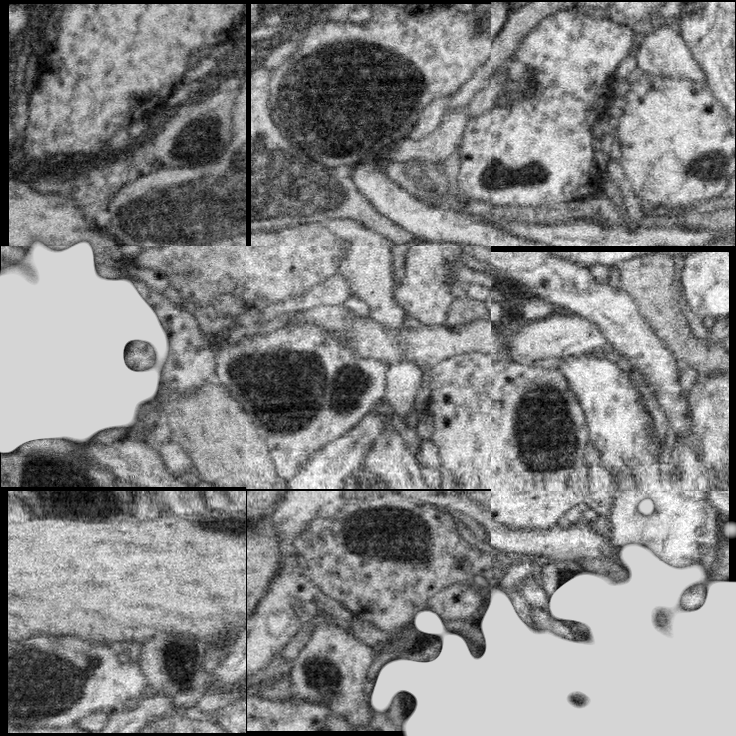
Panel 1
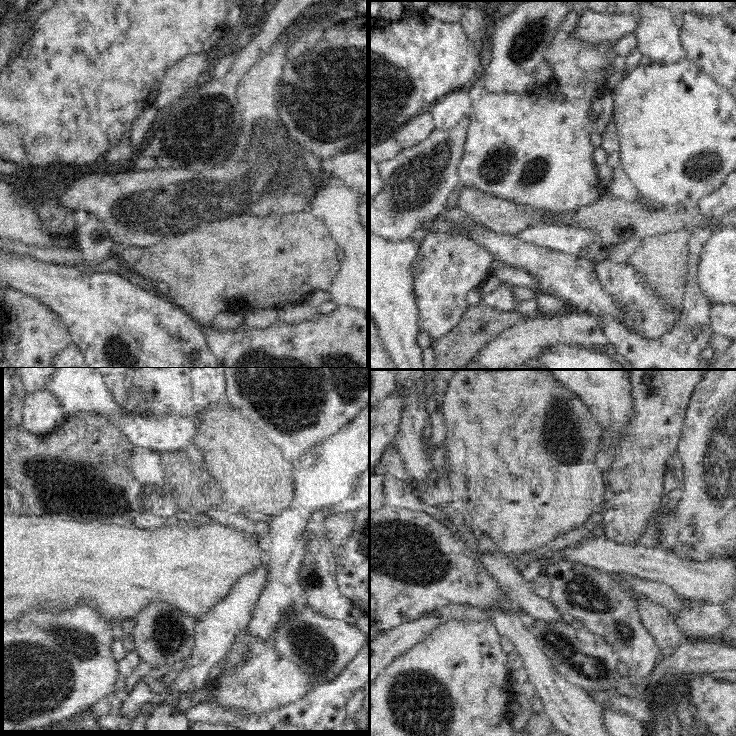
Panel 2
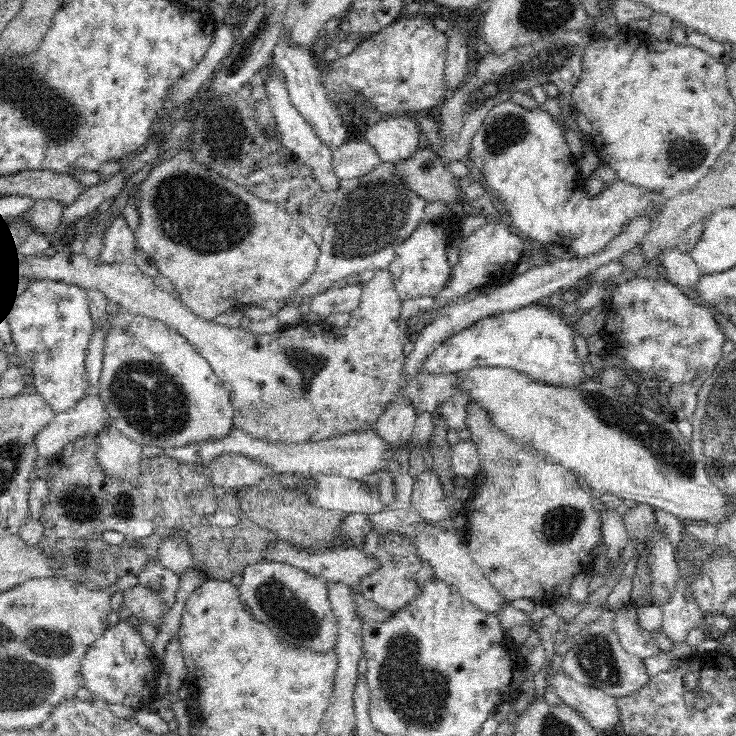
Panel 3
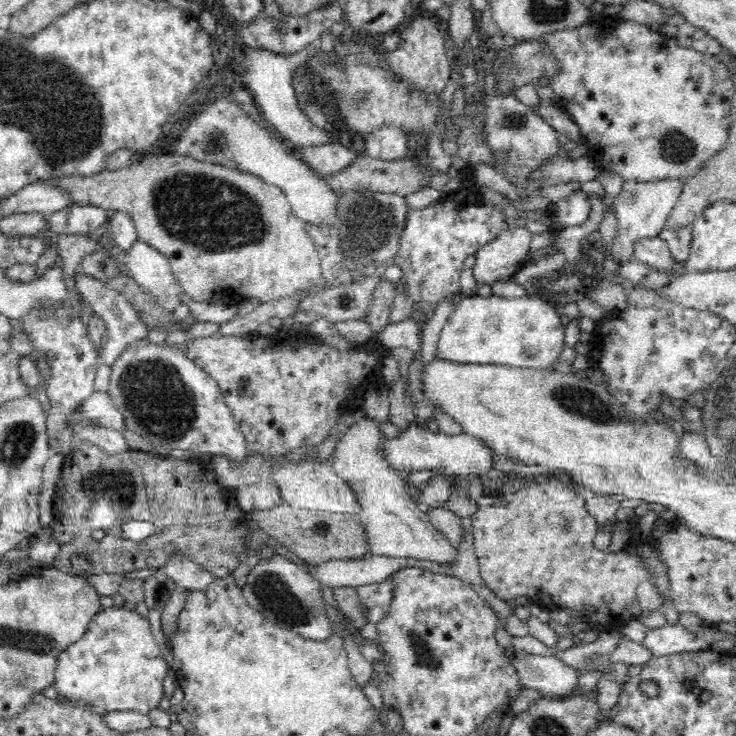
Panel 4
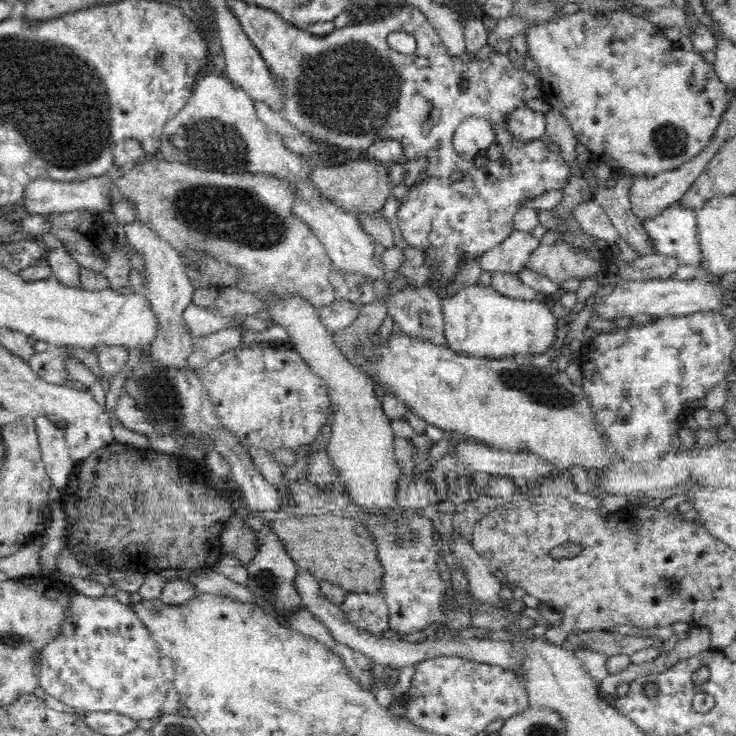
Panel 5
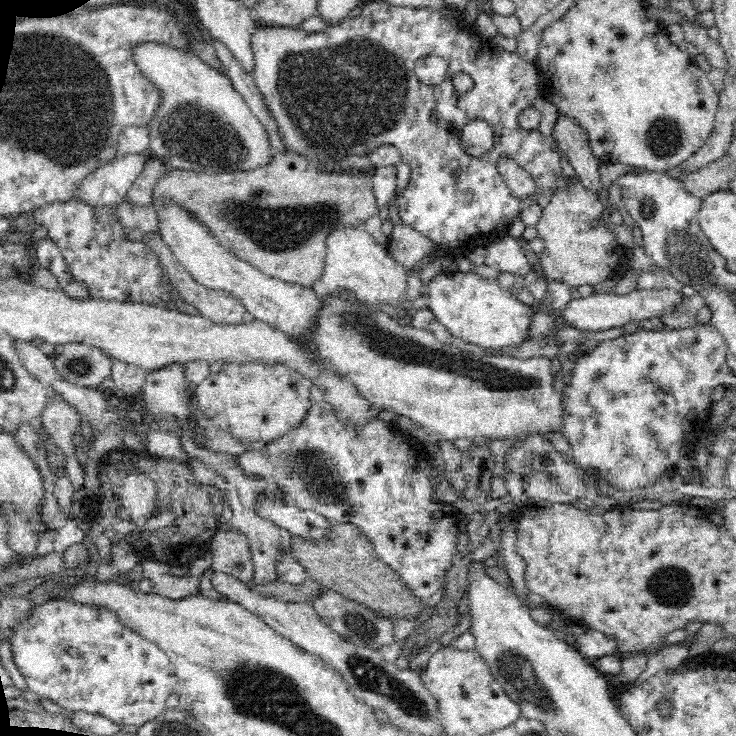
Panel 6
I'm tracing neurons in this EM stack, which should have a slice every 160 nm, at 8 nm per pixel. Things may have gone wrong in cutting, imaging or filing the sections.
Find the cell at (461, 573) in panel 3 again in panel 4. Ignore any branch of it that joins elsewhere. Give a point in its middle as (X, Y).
(395, 528)

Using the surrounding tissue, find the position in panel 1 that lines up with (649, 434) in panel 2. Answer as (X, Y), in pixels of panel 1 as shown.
(639, 438)

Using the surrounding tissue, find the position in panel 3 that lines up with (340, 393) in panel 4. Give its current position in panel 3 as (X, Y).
(340, 393)

